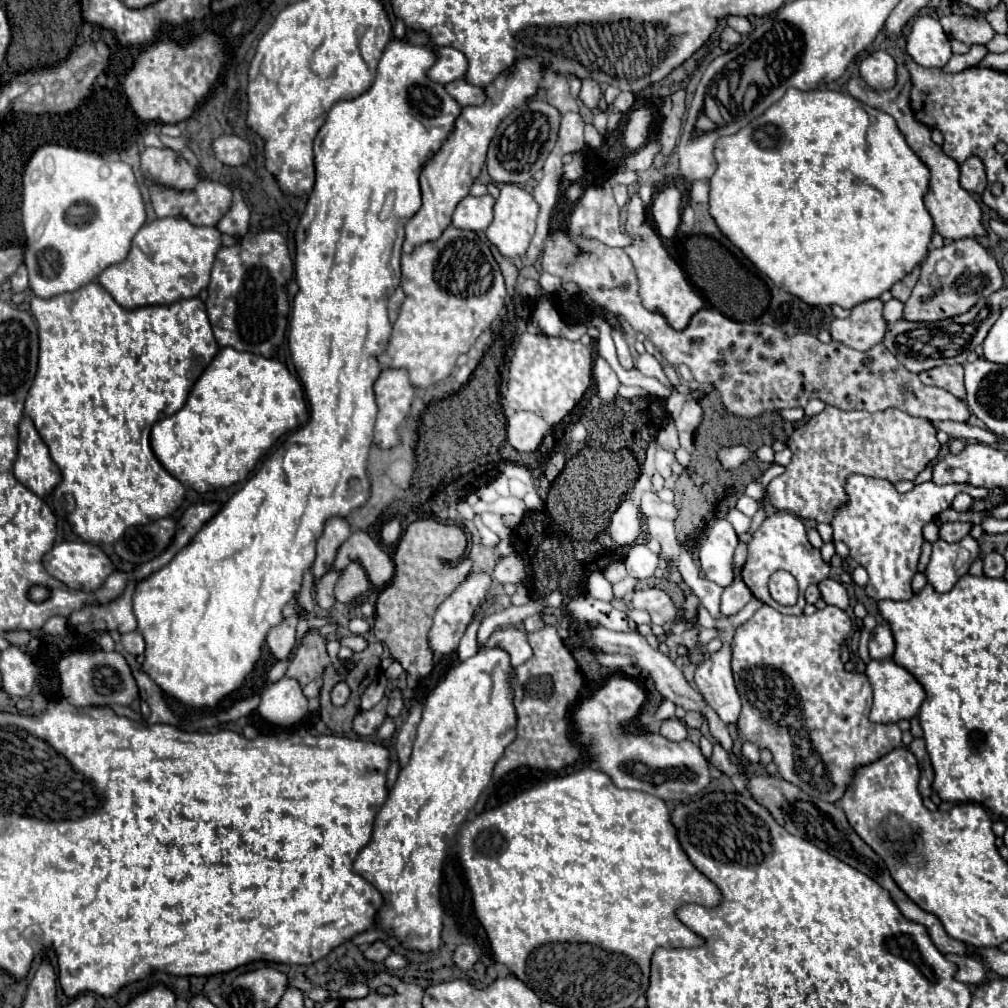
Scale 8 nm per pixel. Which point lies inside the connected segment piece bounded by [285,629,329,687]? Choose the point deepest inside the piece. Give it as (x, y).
(311, 658)

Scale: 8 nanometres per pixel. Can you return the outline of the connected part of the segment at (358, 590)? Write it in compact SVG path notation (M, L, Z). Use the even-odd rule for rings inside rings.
M351 563L347 565L347 569L343 569L337 585L335 585L335 597L341 603L349 603L355 597L363 595L369 589L369 577L365 573L365 569L359 563Z

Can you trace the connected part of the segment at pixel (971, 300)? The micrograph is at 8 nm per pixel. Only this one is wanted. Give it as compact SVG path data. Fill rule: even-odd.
M957 239L941 249L933 249L921 265L921 277L905 303L903 319L907 321L939 321L967 313L981 297L1003 287L1003 271L991 251L981 247L977 239ZM937 263L947 263L947 273L939 273Z

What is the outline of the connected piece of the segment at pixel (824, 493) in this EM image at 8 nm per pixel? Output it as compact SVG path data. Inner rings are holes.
M827 405L821 413L797 427L787 447L793 457L785 473L775 477L767 487L767 497L777 511L789 511L801 519L831 523L833 511L847 501L843 481L851 473L863 473L891 483L915 479L939 453L937 429L931 421L911 417L899 409L879 413L843 411Z

